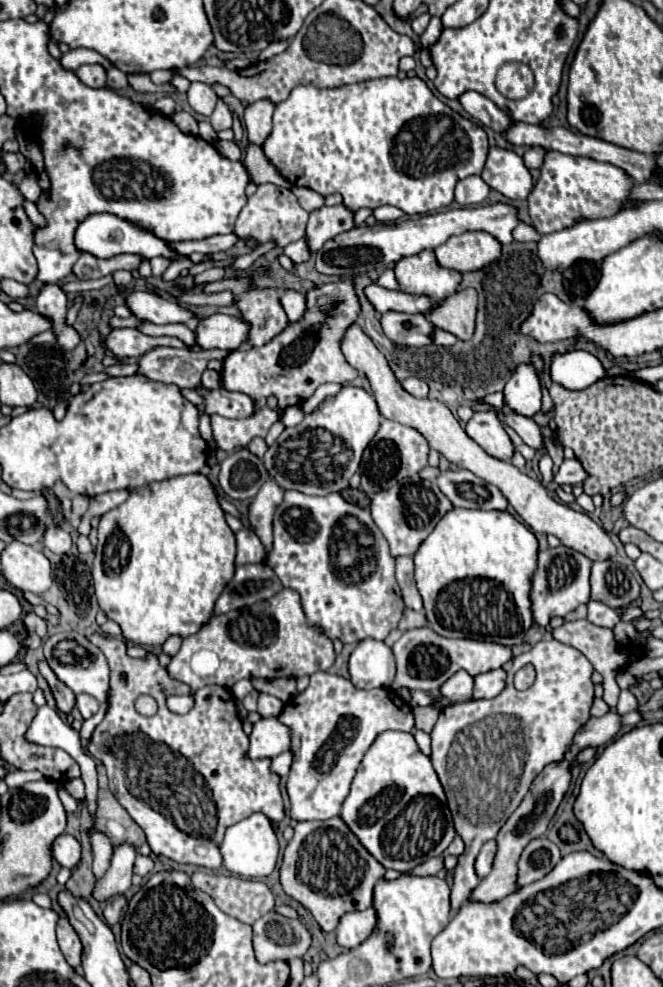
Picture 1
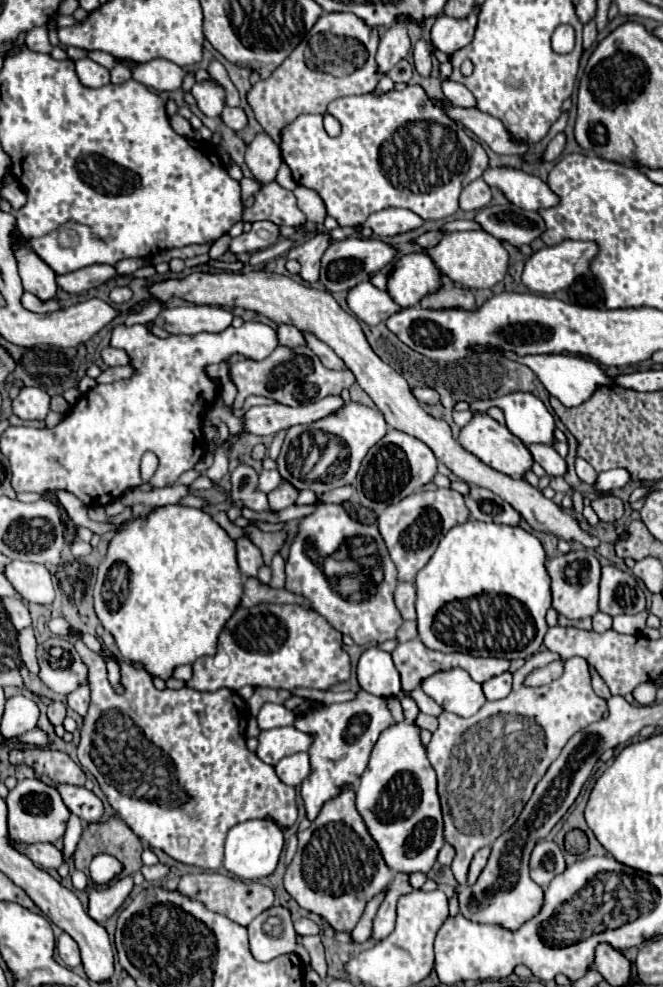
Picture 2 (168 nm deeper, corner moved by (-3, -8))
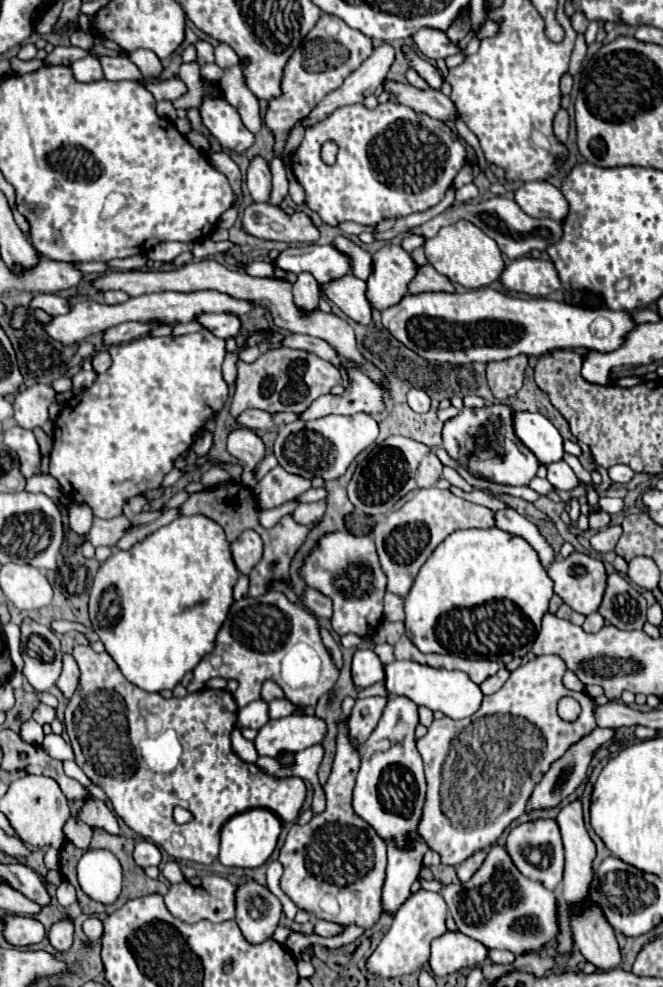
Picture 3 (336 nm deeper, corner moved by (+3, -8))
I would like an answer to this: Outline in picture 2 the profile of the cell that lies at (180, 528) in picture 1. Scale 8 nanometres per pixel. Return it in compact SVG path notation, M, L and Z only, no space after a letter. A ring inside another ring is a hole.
M169 504L169 506L161 506L157 508L153 514L149 514L143 520L135 520L135 522L129 522L123 530L119 530L115 534L115 538L109 542L109 550L107 550L107 556L105 560L101 562L99 566L99 574L97 574L97 582L95 582L95 612L97 612L97 618L101 620L103 628L107 632L111 632L111 636L115 638L117 646L119 646L119 652L125 660L129 662L137 662L137 664L143 664L143 668L153 676L153 678L161 678L161 680L169 680L173 676L173 670L177 666L183 666L183 664L193 664L197 658L201 656L213 656L215 654L215 646L217 646L217 636L219 632L223 630L225 622L231 618L231 614L235 612L235 608L239 606L239 600L241 600L241 594L243 594L243 574L239 572L239 566L237 558L235 558L235 540L229 538L229 534L205 512L201 512L199 508L183 508L183 506L177 506L177 504ZM117 564L123 564L129 572L129 584L127 586L109 586L107 580L109 580L109 572L113 566Z

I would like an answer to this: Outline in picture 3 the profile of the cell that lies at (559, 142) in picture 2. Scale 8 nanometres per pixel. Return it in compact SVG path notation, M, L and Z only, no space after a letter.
M559 110L555 116L555 122L553 122L553 132L561 144L567 140L567 130L569 130L569 116L565 110Z

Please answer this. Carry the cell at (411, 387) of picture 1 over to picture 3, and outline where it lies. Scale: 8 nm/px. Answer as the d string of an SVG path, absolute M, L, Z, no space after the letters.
M413 388L413 390L409 390L409 394L407 394L407 404L409 404L415 412L429 412L429 408L431 408L431 398L427 396L425 390Z

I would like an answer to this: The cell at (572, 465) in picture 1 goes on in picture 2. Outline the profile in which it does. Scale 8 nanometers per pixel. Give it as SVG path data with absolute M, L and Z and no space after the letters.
M613 468L613 470L605 470L599 474L595 488L599 492L611 492L611 490L623 488L629 480L631 480L631 474L625 468Z

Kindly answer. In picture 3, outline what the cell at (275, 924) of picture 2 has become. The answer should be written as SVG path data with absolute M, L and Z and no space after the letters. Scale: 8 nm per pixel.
M253 880L239 886L235 920L247 942L255 946L271 940L281 914L281 902L265 886Z

